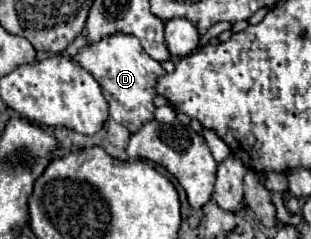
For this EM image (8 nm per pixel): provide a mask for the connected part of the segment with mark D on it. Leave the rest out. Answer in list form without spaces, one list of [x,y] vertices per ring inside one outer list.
[[[115,34],[91,46],[87,46],[83,36],[77,36],[65,52],[75,56],[77,62],[83,68],[87,68],[101,84],[101,90],[109,104],[109,116],[115,122],[123,124],[129,132],[137,132],[145,122],[155,118],[155,104],[153,104],[153,98],[157,96],[155,86],[157,80],[165,74],[165,68],[143,50],[143,46],[135,36]]]

